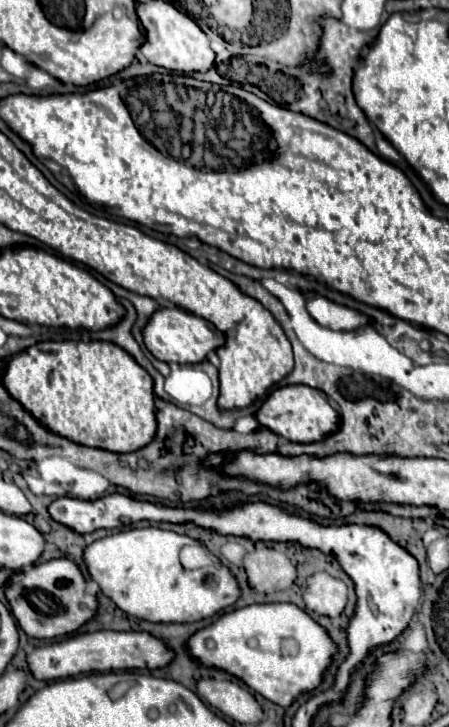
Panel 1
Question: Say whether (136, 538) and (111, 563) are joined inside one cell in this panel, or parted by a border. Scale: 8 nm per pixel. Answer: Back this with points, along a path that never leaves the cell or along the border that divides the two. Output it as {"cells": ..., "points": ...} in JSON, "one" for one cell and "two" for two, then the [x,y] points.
{"cells":"one","points":[[121,554]]}

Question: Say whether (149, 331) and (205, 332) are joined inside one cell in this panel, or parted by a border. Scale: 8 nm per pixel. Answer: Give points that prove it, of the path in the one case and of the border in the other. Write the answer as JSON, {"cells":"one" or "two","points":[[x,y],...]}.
{"cells":"one","points":[[185,329],[189,321]]}

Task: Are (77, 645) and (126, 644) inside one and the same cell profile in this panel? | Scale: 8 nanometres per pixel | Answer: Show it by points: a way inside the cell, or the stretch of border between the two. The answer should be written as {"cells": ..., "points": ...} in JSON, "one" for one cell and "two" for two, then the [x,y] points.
{"cells":"one","points":[[102,644]]}

